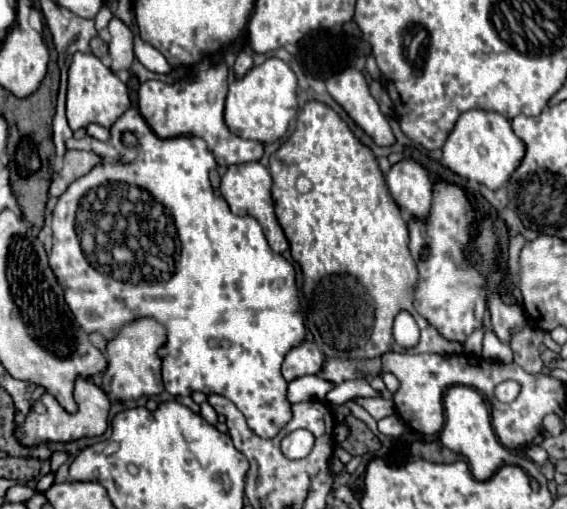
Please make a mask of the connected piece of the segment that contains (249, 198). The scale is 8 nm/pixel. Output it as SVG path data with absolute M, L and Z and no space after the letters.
M251 162L251 164L239 164L239 166L229 166L227 172L221 178L221 196L227 200L231 212L235 212L237 216L253 216L261 228L263 234L267 238L267 242L271 244L271 248L275 252L285 252L289 248L289 242L275 218L273 212L273 204L271 204L271 174L265 166L261 166L259 162Z

